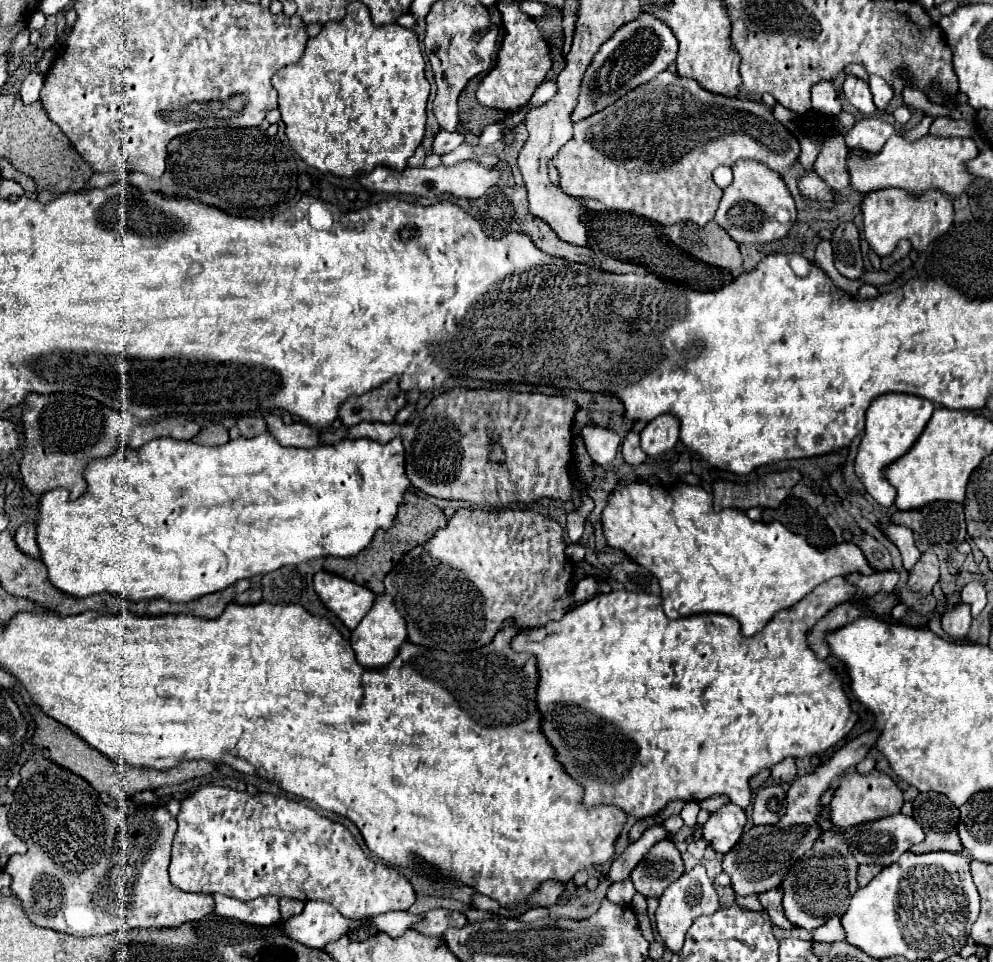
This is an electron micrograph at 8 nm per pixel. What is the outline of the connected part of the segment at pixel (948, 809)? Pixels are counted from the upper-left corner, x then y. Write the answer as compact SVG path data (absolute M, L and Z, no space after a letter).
M918 794L914 804L914 820L924 828L926 840L912 846L914 854L924 852L962 852L958 838L958 808L942 794Z

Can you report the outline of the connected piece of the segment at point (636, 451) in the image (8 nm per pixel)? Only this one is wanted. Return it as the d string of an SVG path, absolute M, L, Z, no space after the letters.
M630 430L630 432L626 434L626 438L624 438L624 442L622 442L622 454L624 454L624 460L626 460L628 464L632 464L632 466L638 466L638 464L644 462L646 454L644 454L642 448L640 448L640 436L638 436L634 430Z

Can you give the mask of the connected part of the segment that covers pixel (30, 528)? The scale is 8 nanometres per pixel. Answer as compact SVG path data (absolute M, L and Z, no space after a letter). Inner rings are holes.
M32 522L22 524L18 528L18 532L14 534L14 542L24 554L28 554L32 558L40 558L40 548L38 548L38 542L36 542L36 528L34 526L36 524L32 524Z

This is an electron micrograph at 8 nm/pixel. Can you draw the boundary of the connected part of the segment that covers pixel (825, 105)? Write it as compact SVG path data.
M818 82L812 88L812 110L818 114L840 114L842 96L834 82Z

